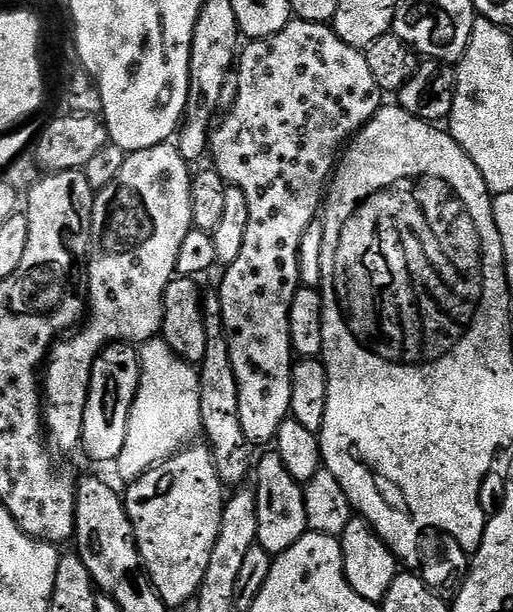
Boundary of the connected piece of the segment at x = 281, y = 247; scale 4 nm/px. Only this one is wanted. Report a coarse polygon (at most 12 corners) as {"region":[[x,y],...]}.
{"region":[[288,22],[209,139],[249,206],[217,287],[237,416],[291,413],[299,249],[384,105],[366,53]]}

